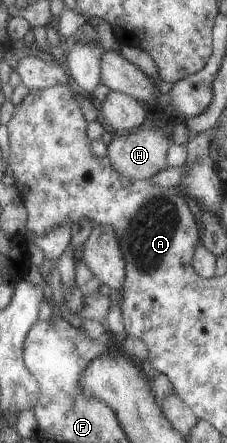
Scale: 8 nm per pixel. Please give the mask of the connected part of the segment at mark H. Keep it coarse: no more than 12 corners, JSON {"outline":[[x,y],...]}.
{"outline":[[114,134],[109,161],[129,179],[165,171],[171,138]]}

